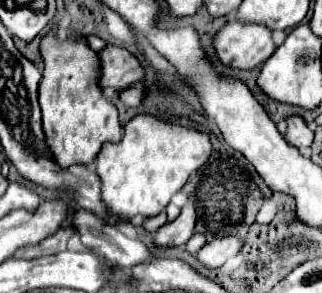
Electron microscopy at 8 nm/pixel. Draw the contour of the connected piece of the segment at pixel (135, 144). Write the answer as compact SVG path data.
M146 114L130 120L124 128L120 144L104 144L100 148L100 154L96 156L96 174L100 176L102 182L102 204L108 210L106 224L116 226L118 222L132 222L134 216L150 218L164 212L170 198L186 184L188 176L208 160L210 152L212 152L210 140L202 132L188 130L182 126L170 126Z

